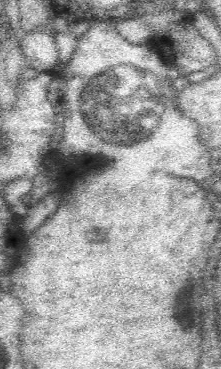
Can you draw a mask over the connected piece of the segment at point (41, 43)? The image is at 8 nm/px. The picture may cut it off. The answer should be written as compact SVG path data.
M34 28L33 33L24 33L20 47L30 61L29 74L51 71L59 60L55 39L47 31Z

